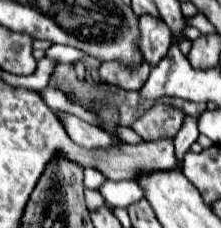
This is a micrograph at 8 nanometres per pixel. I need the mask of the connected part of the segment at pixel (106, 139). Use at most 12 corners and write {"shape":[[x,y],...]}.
{"shape":[[70,112],[56,114],[68,136],[82,148],[116,146],[98,126]]}

